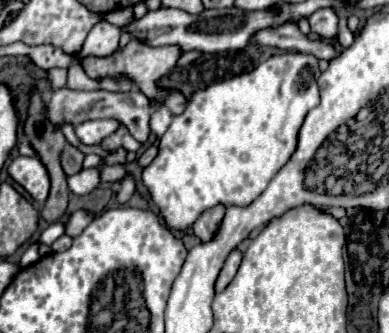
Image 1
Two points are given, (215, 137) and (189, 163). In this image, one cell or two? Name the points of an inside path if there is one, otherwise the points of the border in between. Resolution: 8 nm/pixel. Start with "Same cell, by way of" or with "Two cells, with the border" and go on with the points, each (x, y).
Same cell, by way of (203, 148)

